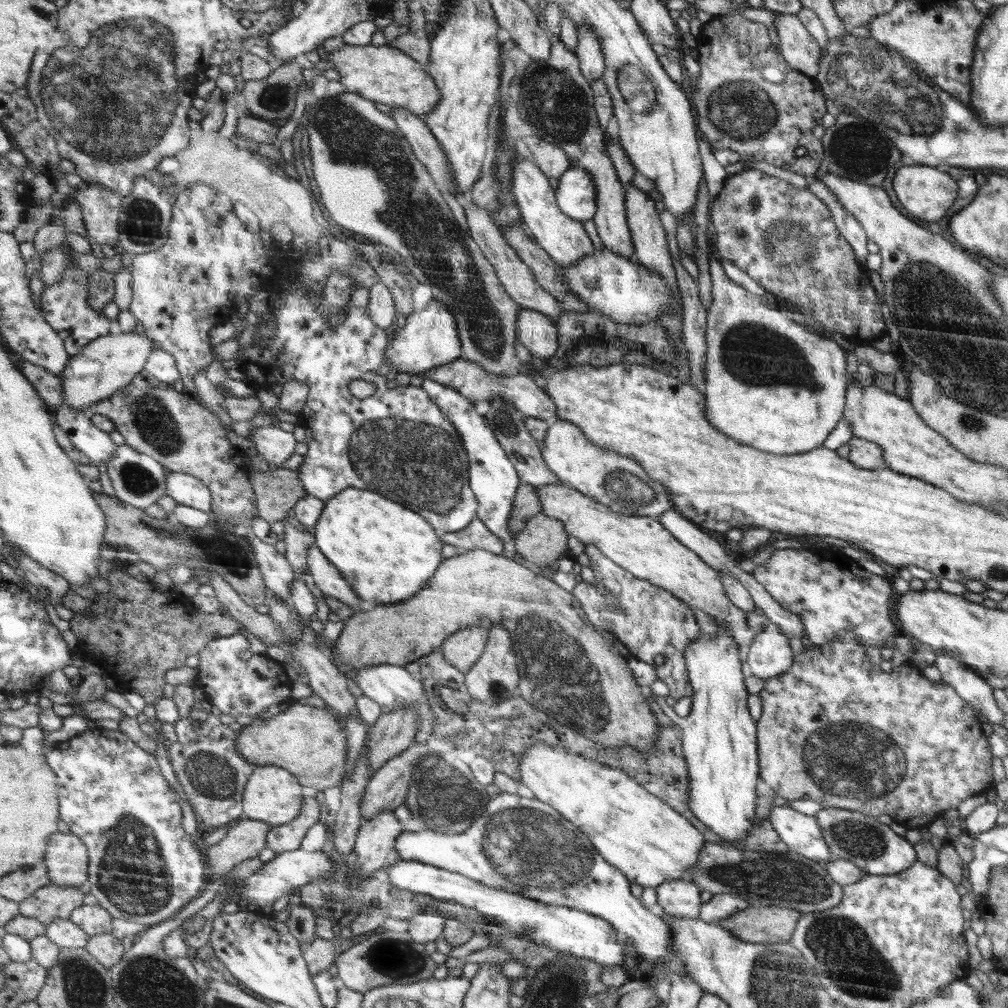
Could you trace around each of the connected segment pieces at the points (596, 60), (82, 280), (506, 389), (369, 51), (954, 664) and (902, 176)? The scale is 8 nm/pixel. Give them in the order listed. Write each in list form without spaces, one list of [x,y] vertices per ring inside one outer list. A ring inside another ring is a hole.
[[[588,25],[577,28],[577,37],[578,44],[573,52],[578,56],[580,70],[582,70],[584,78],[591,84],[593,80],[603,77],[606,69],[601,40]]]
[[[74,265],[64,271],[64,280],[45,288],[42,296],[42,309],[45,312],[48,322],[56,327],[56,330],[70,330],[71,335],[65,339],[68,352],[76,356],[85,349],[91,342],[102,337],[107,337],[112,330],[111,318],[107,314],[91,305],[90,278],[92,272],[84,270],[80,265]]]
[[[458,358],[455,361],[448,362],[447,365],[437,366],[428,372],[417,375],[423,378],[428,377],[430,380],[434,380],[434,382],[452,387],[454,390],[459,391],[461,395],[471,399],[472,402],[480,402],[480,400],[482,402],[491,402],[493,398],[501,398],[513,404],[516,410],[519,410],[525,416],[540,418],[540,420],[544,421],[550,418],[558,420],[558,417],[555,416],[555,410],[557,409],[555,402],[546,391],[536,385],[530,374],[520,373],[512,376],[498,376],[487,371],[477,362]]]
[[[344,43],[336,51],[323,54],[326,61],[334,62],[335,70],[340,74],[340,82],[346,85],[348,91],[372,99],[382,108],[399,106],[424,118],[425,114],[437,108],[437,102],[441,100],[441,92],[435,80],[422,71],[422,65],[388,44],[376,47],[372,44],[362,46]]]
[[[937,654],[934,666],[941,673],[941,681],[954,687],[960,698],[976,707],[978,713],[986,716],[988,723],[1003,725],[1005,713],[999,709],[990,684],[950,656]]]
[[[928,165],[901,166],[893,180],[893,190],[900,206],[912,217],[921,222],[936,222],[948,213],[958,198],[958,184],[943,168]]]

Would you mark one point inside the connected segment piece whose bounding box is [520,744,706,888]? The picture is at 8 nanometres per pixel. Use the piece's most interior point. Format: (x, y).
(651, 842)

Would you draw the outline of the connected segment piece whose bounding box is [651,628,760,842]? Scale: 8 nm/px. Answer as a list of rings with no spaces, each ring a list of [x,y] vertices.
[[[719,628],[716,638],[700,636],[698,640],[686,649],[688,675],[691,688],[694,691],[691,713],[688,716],[678,716],[673,707],[666,703],[666,697],[651,693],[653,700],[662,708],[662,711],[680,727],[683,732],[684,760],[688,765],[689,775],[689,810],[695,818],[702,821],[712,832],[727,841],[744,840],[751,832],[755,820],[756,778],[758,778],[758,756],[756,754],[756,725],[747,706],[748,694],[744,686],[744,672],[738,654],[738,644],[732,634],[724,628]]]

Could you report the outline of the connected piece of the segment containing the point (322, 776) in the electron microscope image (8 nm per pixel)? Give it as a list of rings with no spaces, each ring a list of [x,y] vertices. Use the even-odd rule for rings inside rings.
[[[294,704],[288,710],[271,718],[262,721],[256,719],[248,726],[240,730],[237,745],[240,756],[255,767],[258,766],[278,766],[288,770],[304,786],[312,786],[320,792],[327,788],[339,786],[344,777],[344,763],[348,752],[347,732],[344,729],[343,721],[336,720],[332,713],[326,709],[315,708],[306,704]]]

